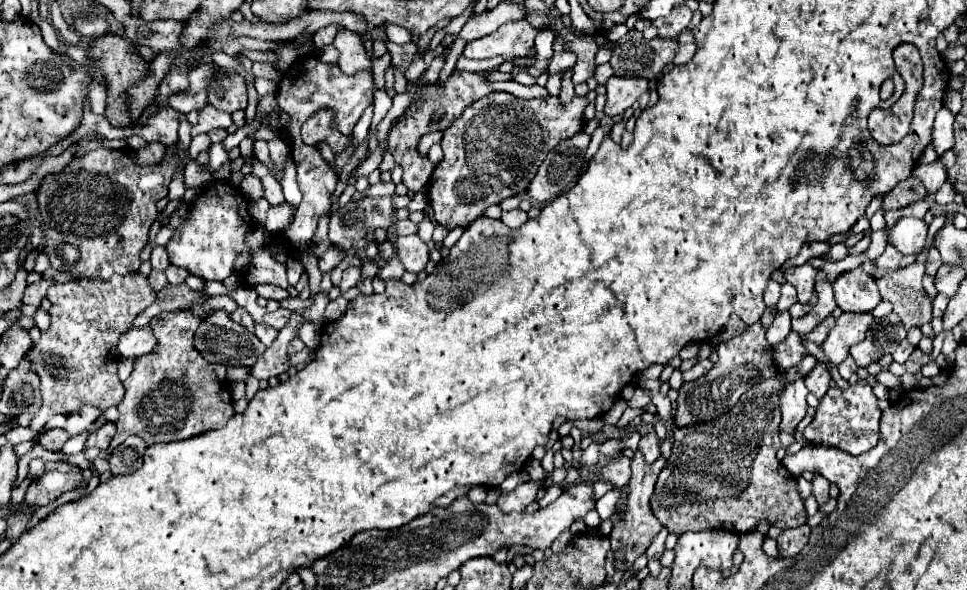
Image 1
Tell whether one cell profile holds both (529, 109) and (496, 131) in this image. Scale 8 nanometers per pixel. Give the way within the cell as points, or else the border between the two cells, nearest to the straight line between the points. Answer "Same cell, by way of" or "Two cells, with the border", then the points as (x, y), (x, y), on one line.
Same cell, by way of (516, 127)

